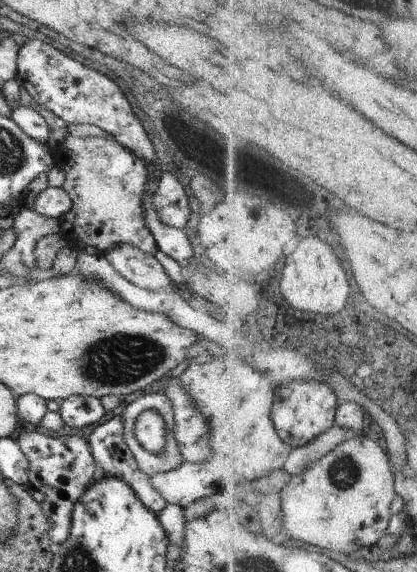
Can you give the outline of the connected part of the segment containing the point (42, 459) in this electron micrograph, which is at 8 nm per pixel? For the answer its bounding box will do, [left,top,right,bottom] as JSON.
[16,431,94,545]

